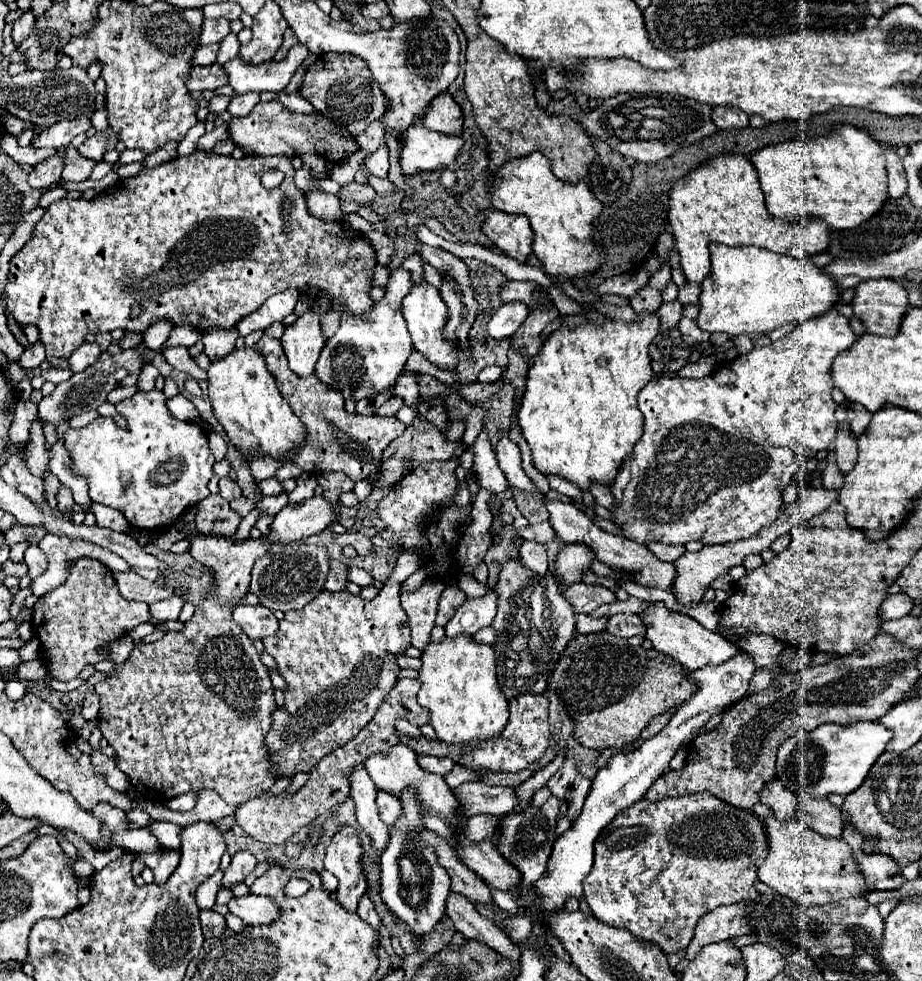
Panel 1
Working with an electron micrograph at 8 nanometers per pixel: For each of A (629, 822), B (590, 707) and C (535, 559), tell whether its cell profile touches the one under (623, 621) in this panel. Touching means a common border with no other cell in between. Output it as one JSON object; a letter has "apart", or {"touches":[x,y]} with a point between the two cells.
{"A":"apart","B":{"touches":[615,635]},"C":"apart"}

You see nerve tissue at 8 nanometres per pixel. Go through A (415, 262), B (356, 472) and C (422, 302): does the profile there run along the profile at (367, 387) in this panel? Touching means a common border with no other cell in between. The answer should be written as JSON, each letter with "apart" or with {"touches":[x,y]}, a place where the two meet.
{"A":{"touches":[409,272]},"B":{"touches":[330,386]},"C":{"touches":[404,318]}}

